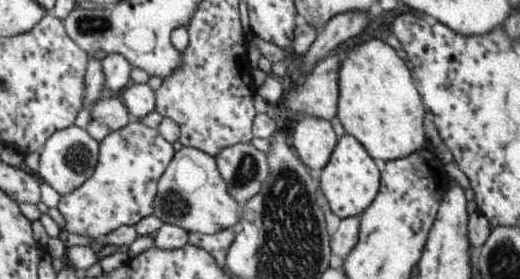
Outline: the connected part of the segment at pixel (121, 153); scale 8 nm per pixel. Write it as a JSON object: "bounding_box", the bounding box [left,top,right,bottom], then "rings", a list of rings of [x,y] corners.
{"bounding_box":[58,116,175,240],"rings":[[[132,116],[132,121],[125,128],[102,140],[98,168],[93,176],[78,189],[61,197],[58,210],[65,222],[63,229],[95,240],[105,238],[120,226],[137,226],[145,217],[154,214],[159,181],[162,180],[175,153],[175,148],[157,129],[152,129],[136,116]]]}

